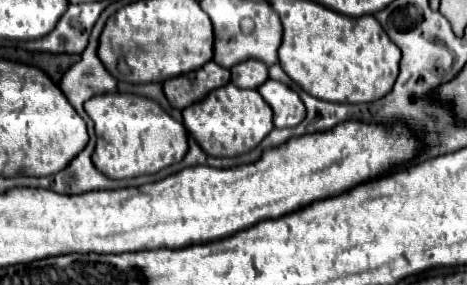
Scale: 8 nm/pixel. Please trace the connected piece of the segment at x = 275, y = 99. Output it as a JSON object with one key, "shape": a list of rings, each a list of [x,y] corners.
{"shape":[[[267,80],[261,86],[263,100],[273,108],[275,128],[293,128],[305,118],[305,106],[297,92],[277,80]]]}

